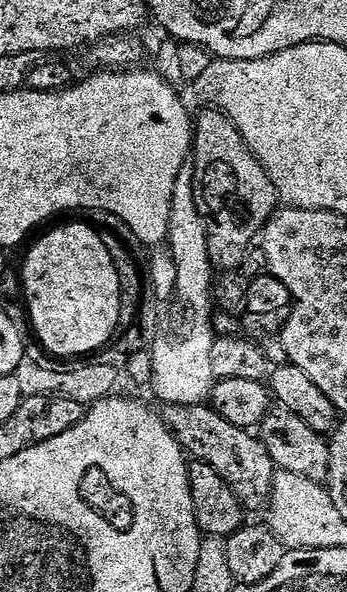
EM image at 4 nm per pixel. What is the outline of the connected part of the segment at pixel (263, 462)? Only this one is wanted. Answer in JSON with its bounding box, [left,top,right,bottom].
[167,405,275,509]

